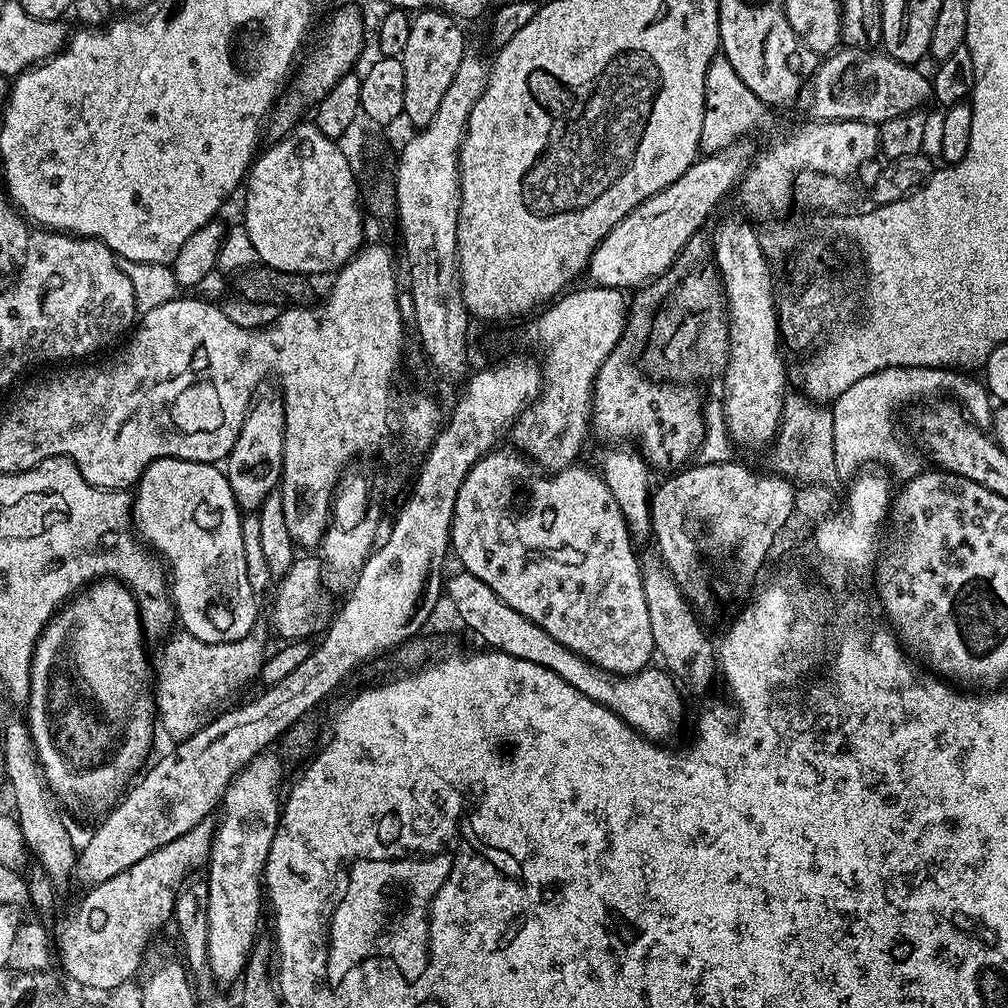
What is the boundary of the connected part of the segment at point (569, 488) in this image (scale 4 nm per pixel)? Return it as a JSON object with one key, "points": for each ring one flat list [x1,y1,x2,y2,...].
{"points":[[493,450,487,456,481,456,479,462,471,468,458,490,458,502,454,502,454,514,452,515,452,538,450,541,451,551,456,552,460,559,459,567,465,572,474,574,474,578,482,578,506,606,514,606,518,614,530,618,550,638,558,638,562,646,566,646,594,666,602,670,614,672,622,676,634,675,653,663,655,646,653,633,650,631,649,611,646,608,646,597,643,594,643,574,641,572,641,559,632,550,634,538,628,530,624,521,624,515,618,510,616,496,608,488,608,481,604,479,599,471,591,472,588,468,576,468,569,466,560,469,559,472,545,474,534,467,533,461,525,458,515,450,500,452]]}

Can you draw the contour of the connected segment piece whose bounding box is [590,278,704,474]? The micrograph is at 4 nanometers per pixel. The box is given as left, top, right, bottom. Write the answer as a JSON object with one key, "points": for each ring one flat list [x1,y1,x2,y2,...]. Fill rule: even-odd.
{"points":[[657,278,635,293,636,301,633,304,631,301,630,315,624,325,623,342,605,358,592,383,590,424,606,439,612,440,608,442,637,440,639,455,653,469,661,468,664,474,672,474,699,453,704,438,704,414,700,392,696,389,699,387,684,382,655,384,636,369,636,347,647,338,652,328,652,311,668,296,666,281]]}

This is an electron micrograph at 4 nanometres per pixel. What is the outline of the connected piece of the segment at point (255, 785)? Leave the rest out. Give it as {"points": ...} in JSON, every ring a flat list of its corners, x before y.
{"points":[[265,750,254,757,230,782,224,791,220,824,215,825,212,849,206,865,208,885,208,929,206,930,206,950,208,951,208,971,213,981,220,984,237,983,243,977,248,957,257,943,256,931,260,928,260,900,262,904,262,881,264,867,272,854,272,843,276,827,280,824,282,811,282,764,275,751]]}

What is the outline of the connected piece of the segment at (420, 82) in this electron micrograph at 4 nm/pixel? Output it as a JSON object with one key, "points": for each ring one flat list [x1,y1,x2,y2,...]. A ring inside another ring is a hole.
{"points":[[420,10,411,17,410,38,403,54,404,73,406,74,406,102,404,116,413,124,413,129,426,127,438,114,438,106,446,90,454,82,454,74,464,61,464,32,455,16,447,12]]}

